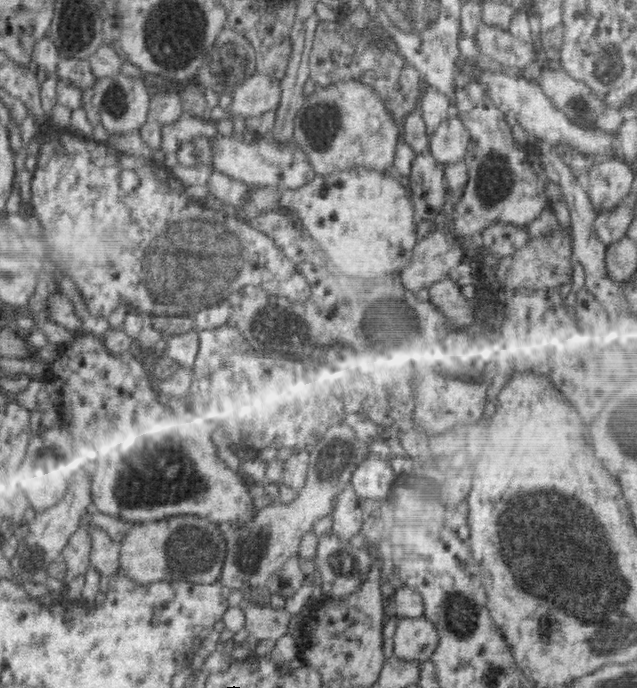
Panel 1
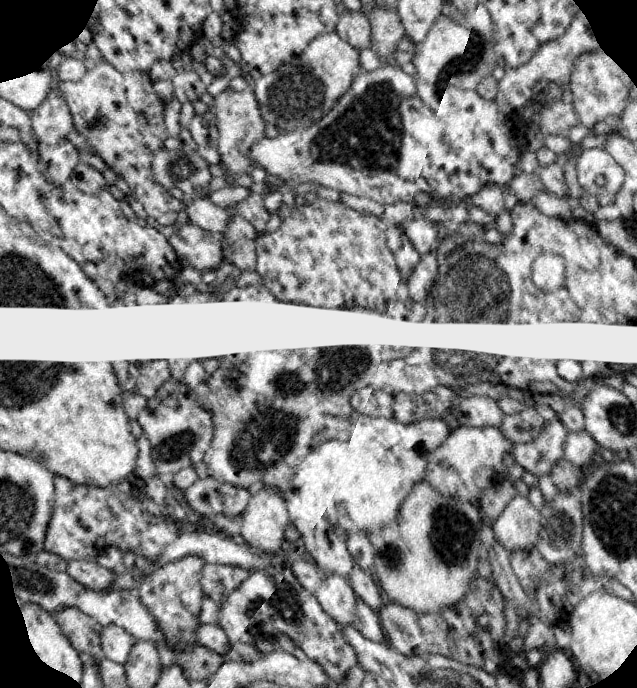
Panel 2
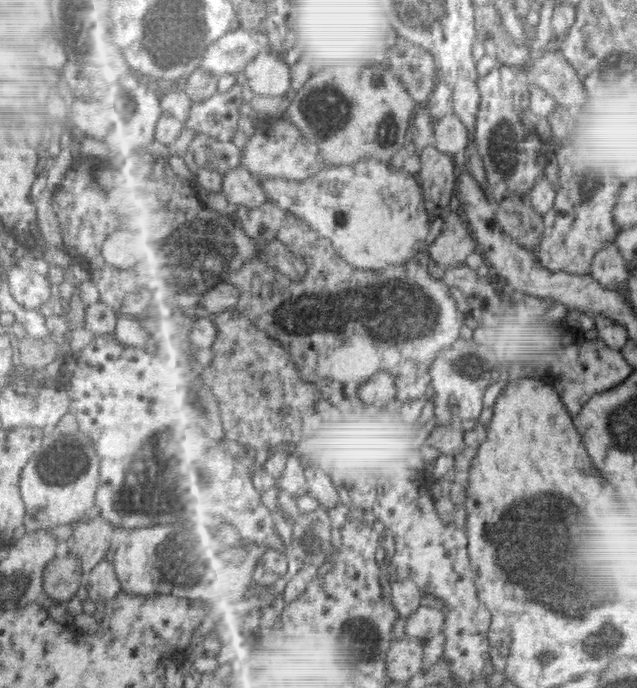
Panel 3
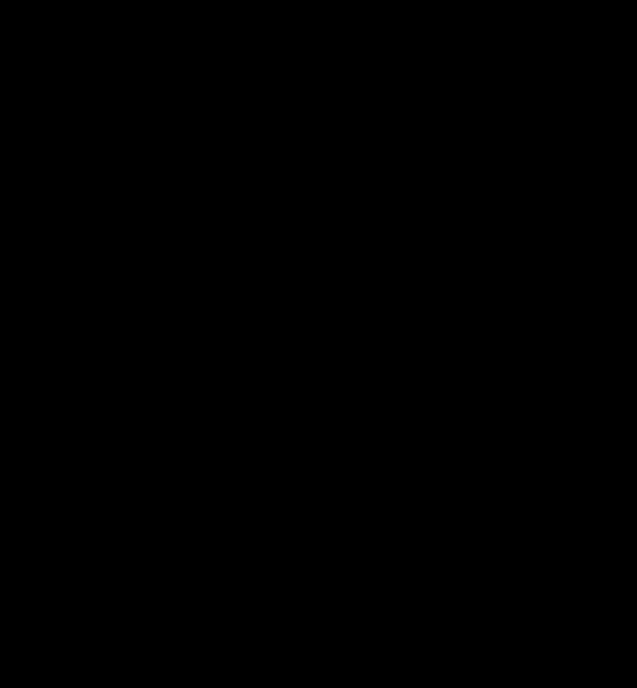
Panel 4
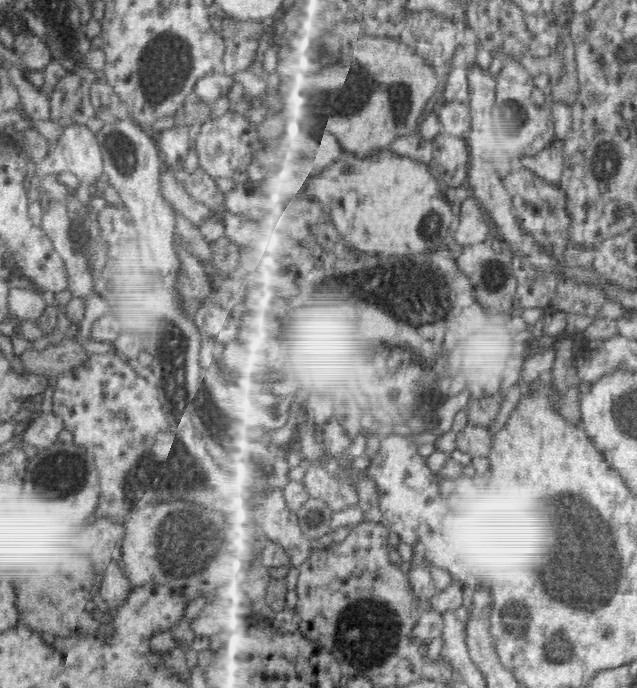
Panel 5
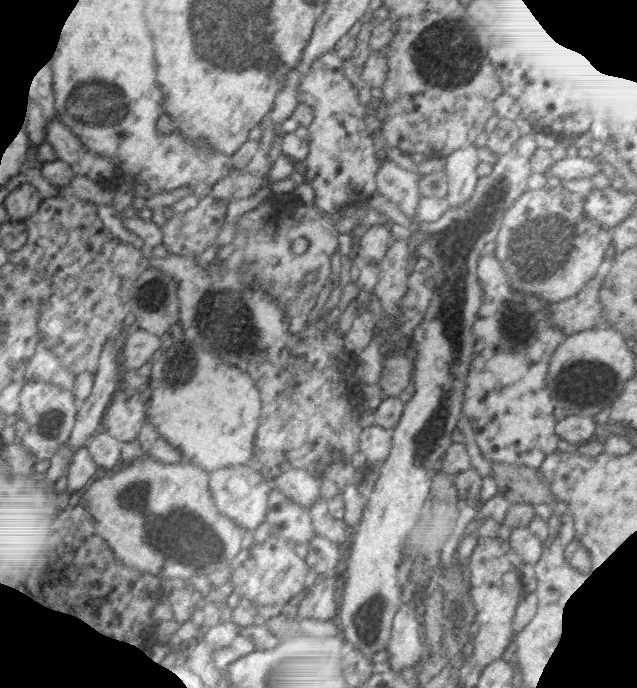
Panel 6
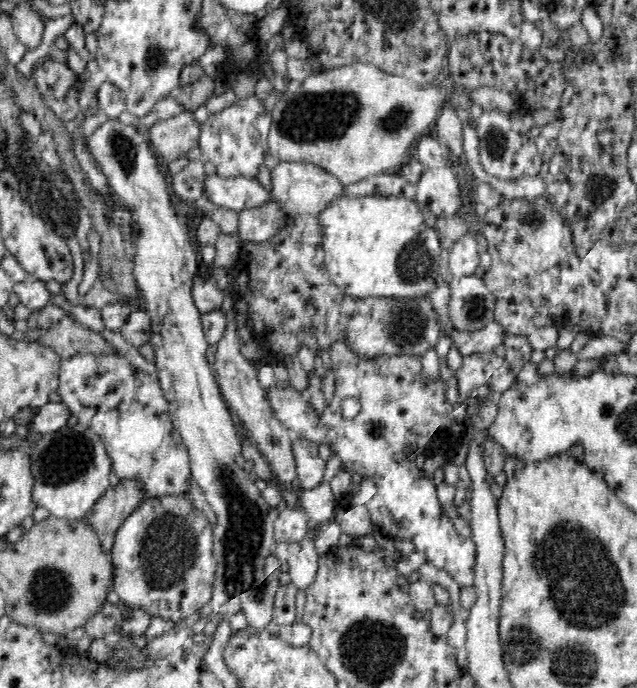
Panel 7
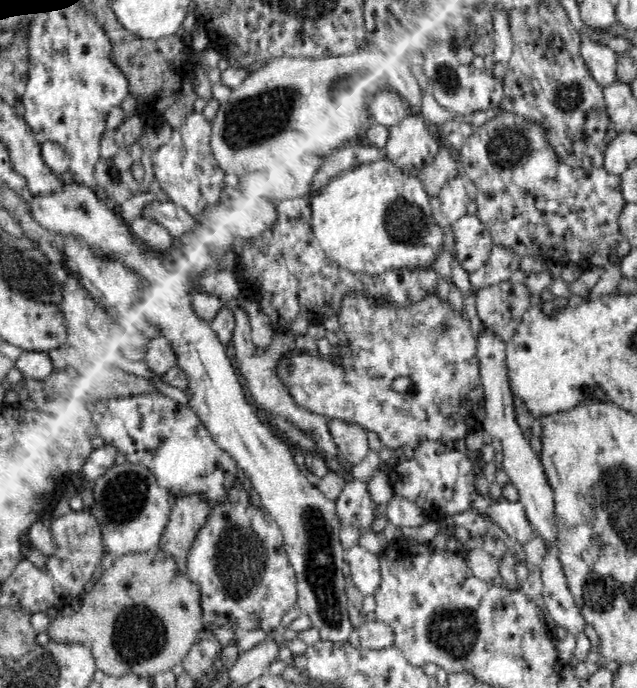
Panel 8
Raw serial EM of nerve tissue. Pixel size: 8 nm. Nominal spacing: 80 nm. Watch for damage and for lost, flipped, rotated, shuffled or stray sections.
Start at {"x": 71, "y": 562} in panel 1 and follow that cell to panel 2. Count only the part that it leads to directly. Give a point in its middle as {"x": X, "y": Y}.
{"x": 387, "y": 33}

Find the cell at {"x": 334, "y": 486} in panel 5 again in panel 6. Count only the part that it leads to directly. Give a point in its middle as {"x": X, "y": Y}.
{"x": 400, "y": 185}

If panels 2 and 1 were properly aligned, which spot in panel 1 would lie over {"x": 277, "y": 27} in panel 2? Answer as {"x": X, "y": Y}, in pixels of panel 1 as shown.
{"x": 164, "y": 618}

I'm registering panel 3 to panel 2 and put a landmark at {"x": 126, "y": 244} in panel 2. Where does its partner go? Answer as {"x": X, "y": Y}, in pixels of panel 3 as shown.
{"x": 412, "y": 519}

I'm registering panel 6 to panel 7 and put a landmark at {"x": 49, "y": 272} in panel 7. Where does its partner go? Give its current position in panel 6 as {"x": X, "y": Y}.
{"x": 496, "y": 551}

